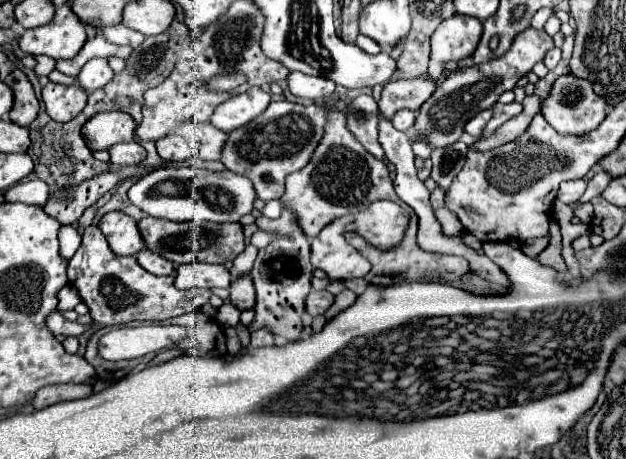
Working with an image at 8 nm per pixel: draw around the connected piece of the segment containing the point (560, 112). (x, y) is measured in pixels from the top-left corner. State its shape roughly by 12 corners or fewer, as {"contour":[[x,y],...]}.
{"contour":[[559,76],[541,114],[559,134],[587,134],[607,116],[593,84]]}

